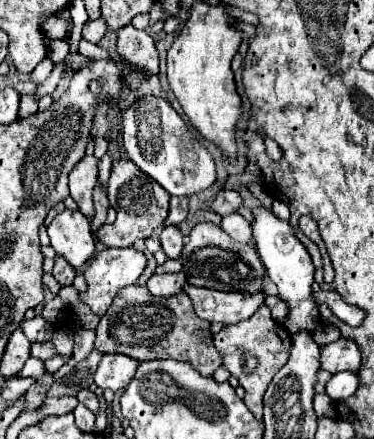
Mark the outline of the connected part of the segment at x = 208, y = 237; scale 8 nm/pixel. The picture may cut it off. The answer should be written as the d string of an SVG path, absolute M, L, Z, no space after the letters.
M197 223L189 233L189 239L183 247L179 261L183 265L187 281L191 281L191 285L195 287L207 287L217 291L239 291L239 293L261 291L265 267L257 257L255 249L233 241L219 225Z

